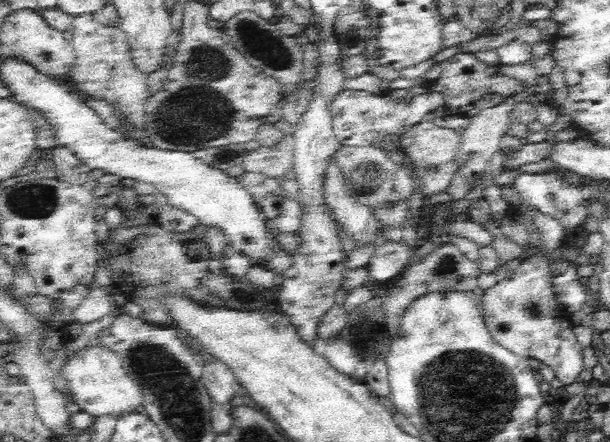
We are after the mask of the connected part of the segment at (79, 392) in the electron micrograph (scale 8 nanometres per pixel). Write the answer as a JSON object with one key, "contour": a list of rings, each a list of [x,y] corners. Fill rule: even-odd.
{"contour":[[[94,342],[94,347],[84,347],[65,359],[59,370],[67,380],[67,389],[73,401],[81,407],[81,411],[91,417],[113,416],[137,412],[143,403],[143,390],[135,383],[133,377],[124,373],[122,359],[110,348]]]}

